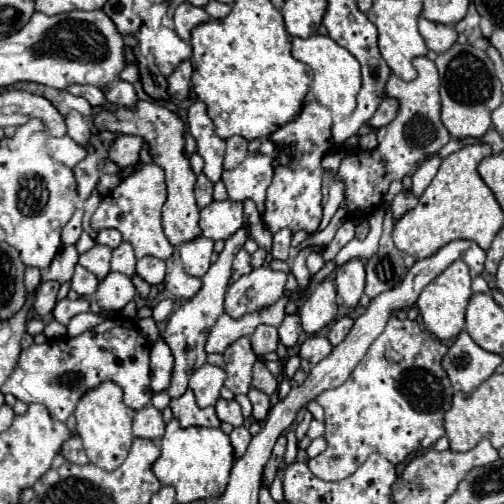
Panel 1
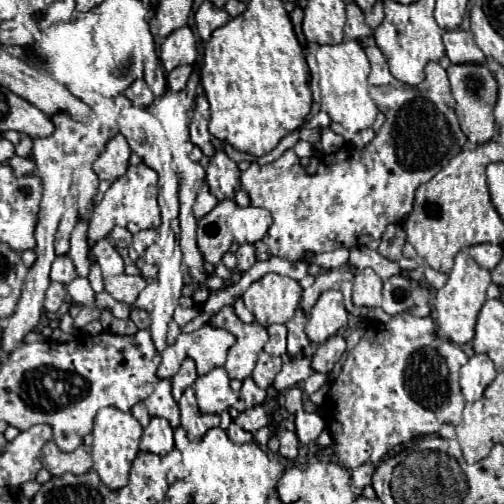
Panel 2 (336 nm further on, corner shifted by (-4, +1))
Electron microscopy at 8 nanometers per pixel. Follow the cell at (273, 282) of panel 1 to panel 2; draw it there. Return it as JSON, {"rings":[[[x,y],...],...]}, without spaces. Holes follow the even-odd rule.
{"rings":[[[268,273],[248,287],[242,301],[248,311],[256,315],[258,323],[268,327],[272,323],[286,323],[300,305],[300,295],[302,287],[298,281],[286,275]]]}

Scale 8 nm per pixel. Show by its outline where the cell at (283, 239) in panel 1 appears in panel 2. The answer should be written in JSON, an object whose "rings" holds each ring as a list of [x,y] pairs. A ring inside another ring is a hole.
{"rings":[[[370,35],[360,39],[360,45],[364,47],[366,57],[372,65],[372,71],[368,75],[370,97],[374,99],[376,107],[386,115],[386,121],[376,133],[376,137],[364,149],[346,147],[332,155],[324,155],[314,175],[308,175],[306,169],[300,165],[298,155],[288,149],[278,161],[272,161],[268,165],[252,163],[240,177],[242,189],[246,189],[246,193],[250,195],[250,205],[264,207],[272,213],[274,221],[266,231],[264,243],[268,245],[270,253],[280,259],[300,261],[314,253],[326,253],[340,247],[356,247],[366,235],[378,239],[388,223],[402,221],[412,211],[416,189],[428,179],[432,179],[448,159],[462,151],[466,143],[466,135],[462,133],[454,115],[454,97],[450,93],[446,69],[442,69],[438,63],[428,63],[426,79],[418,87],[404,87],[412,91],[398,93],[398,81],[392,77],[388,59],[380,51],[380,47],[376,47],[374,37]]]}

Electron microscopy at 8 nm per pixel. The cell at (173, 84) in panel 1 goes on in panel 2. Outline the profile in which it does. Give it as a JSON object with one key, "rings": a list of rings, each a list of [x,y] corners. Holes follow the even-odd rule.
{"rings":[[[192,65],[176,67],[176,69],[170,71],[168,77],[166,77],[166,79],[168,79],[168,87],[170,87],[172,91],[182,91],[182,89],[186,87],[186,81],[188,81],[190,73],[192,73]]]}

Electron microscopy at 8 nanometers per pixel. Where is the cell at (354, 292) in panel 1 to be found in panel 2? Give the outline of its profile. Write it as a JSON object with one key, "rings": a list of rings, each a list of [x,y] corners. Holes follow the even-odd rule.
{"rings":[[[358,271],[354,277],[352,301],[356,307],[380,307],[382,303],[382,279],[372,271]]]}

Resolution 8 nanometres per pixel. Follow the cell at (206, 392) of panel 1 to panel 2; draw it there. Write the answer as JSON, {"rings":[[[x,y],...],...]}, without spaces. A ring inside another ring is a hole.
{"rings":[[[214,367],[210,373],[194,381],[198,407],[202,413],[222,413],[230,409],[238,395],[230,389],[230,379],[222,367]]]}

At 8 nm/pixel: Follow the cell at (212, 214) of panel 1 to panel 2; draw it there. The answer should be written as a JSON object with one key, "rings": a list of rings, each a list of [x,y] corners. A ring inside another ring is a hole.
{"rings":[[[252,205],[236,207],[236,211],[228,217],[228,229],[240,245],[260,241],[270,225],[272,225],[270,211]]]}

